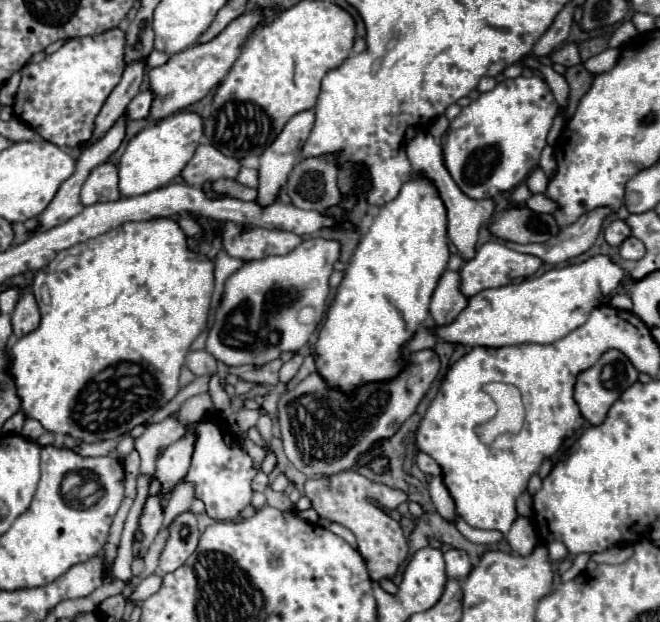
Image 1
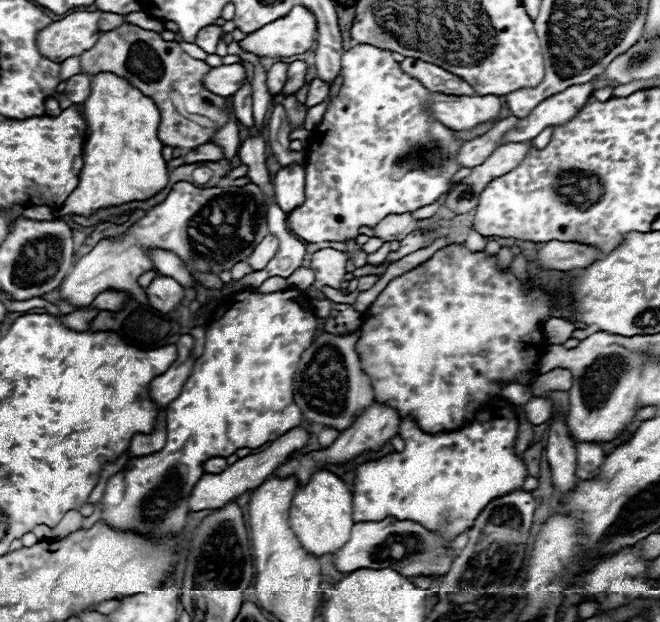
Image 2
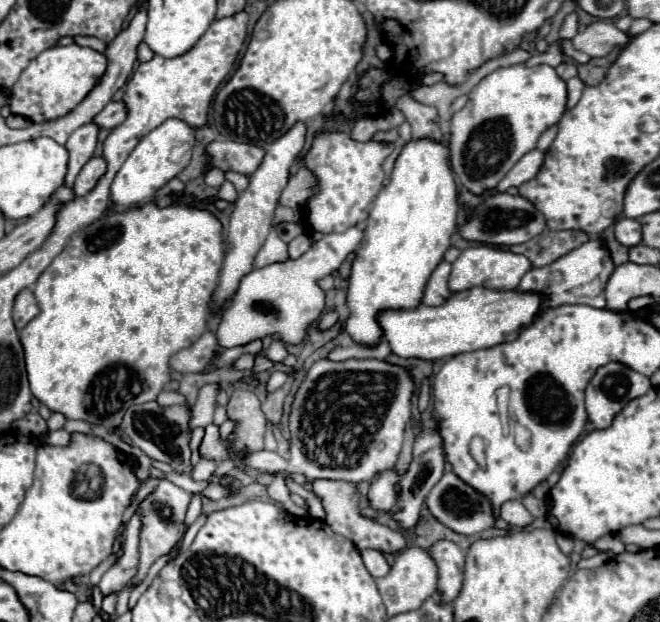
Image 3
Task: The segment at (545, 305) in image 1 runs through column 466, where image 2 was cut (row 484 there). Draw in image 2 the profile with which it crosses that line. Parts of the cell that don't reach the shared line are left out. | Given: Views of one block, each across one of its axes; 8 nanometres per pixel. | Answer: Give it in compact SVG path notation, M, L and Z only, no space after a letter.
M318 470L312 474L310 482L296 490L290 506L290 524L296 532L302 548L314 556L324 556L342 548L348 542L352 530L352 492L348 486L332 472Z

